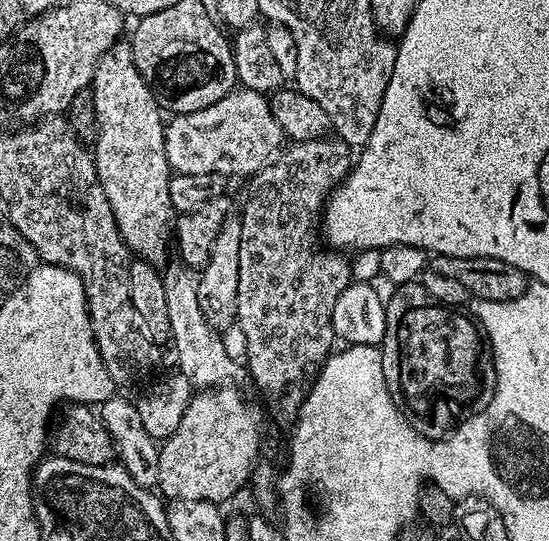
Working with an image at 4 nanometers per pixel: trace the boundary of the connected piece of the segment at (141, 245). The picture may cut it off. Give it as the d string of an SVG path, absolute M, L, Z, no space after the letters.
M118 42L104 54L92 75L90 87L94 94L94 110L98 114L98 134L94 145L96 173L102 182L102 190L106 190L110 210L114 210L124 245L128 247L129 253L135 254L139 259L157 266L163 265L169 259L168 246L170 250L174 240L174 209L170 198L170 182L174 173L166 158L166 120L152 87L134 66L131 43Z

